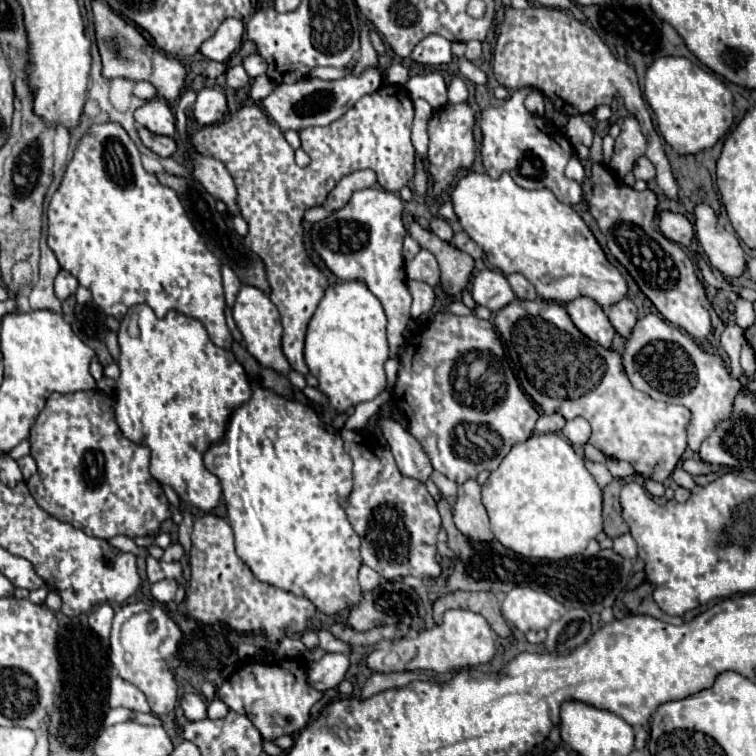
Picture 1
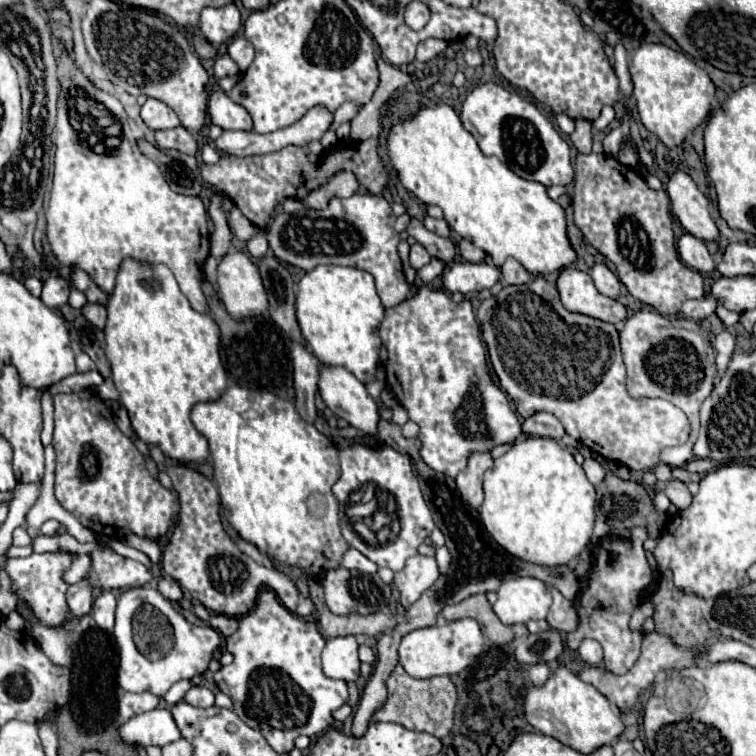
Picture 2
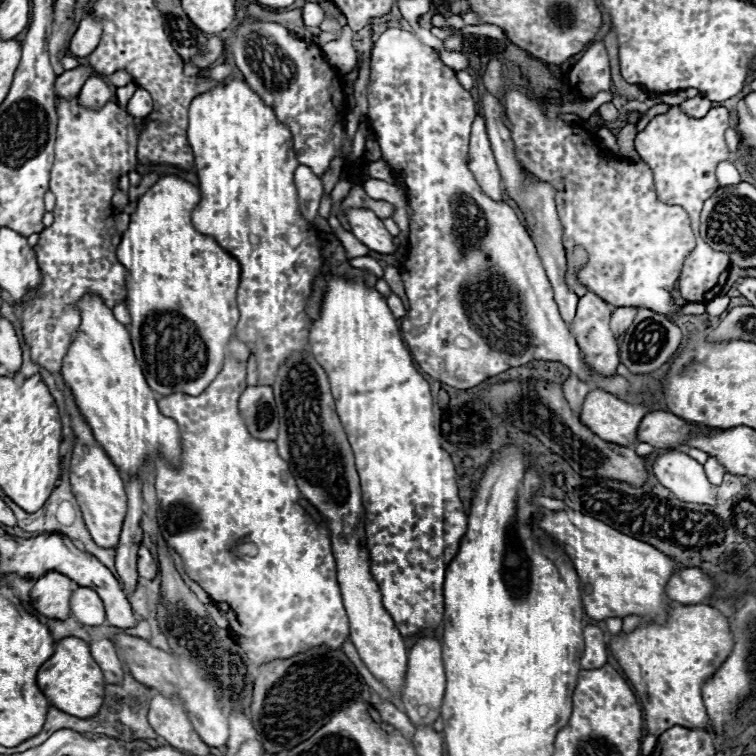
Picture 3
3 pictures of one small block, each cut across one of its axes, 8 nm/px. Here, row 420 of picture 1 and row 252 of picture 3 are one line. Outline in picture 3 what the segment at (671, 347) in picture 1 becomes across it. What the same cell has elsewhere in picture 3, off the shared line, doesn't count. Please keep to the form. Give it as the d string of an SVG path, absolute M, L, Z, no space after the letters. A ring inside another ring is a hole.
M696 234L696 248L688 254L678 278L678 290L688 302L708 302L720 294L730 272L730 258L712 250ZM718 284L718 288L714 288ZM714 290L714 292L710 292Z

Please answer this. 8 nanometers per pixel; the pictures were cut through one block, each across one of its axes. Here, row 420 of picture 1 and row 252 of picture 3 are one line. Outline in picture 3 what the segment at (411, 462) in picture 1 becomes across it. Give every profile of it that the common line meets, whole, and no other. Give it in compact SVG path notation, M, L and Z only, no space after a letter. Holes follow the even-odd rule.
M352 208L346 210L346 220L352 234L370 250L380 254L394 254L398 250L398 246L394 244L394 236L384 228L384 222L374 212Z

